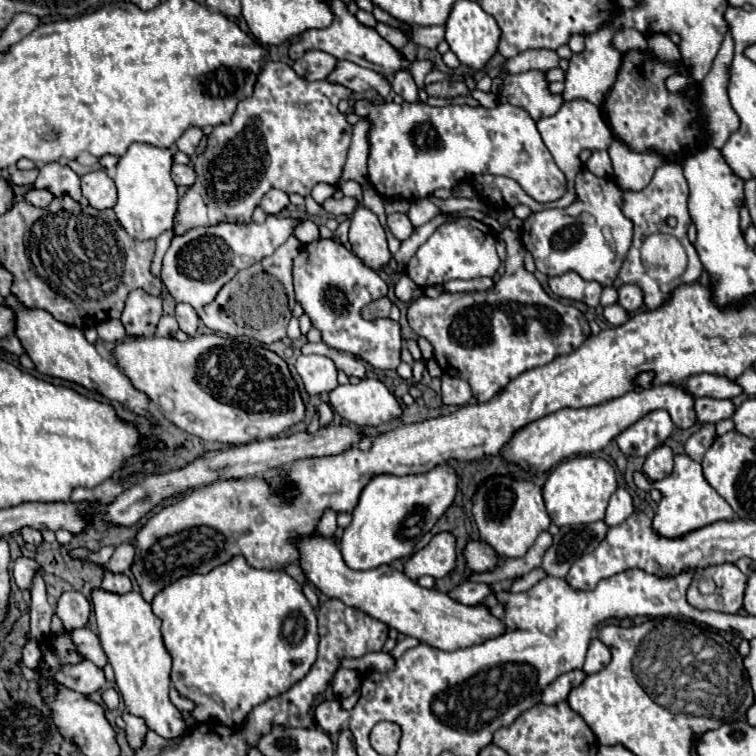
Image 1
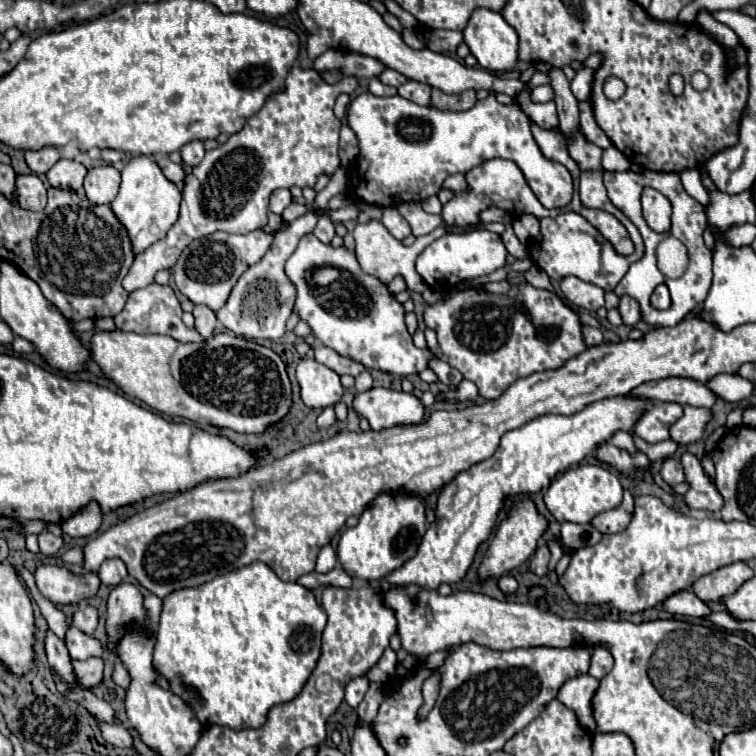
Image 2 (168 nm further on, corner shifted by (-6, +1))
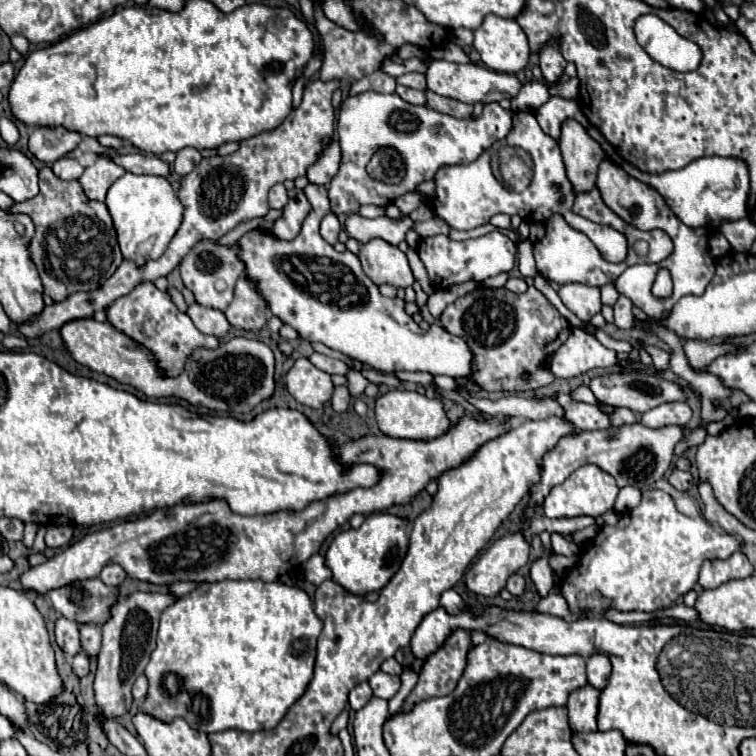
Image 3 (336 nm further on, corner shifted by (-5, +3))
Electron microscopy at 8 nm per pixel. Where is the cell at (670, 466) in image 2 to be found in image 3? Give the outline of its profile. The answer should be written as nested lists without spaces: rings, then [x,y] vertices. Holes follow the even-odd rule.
[[[672,469],[672,473],[668,475],[670,485],[674,485],[678,491],[688,491],[692,485],[692,475],[688,471],[680,471],[680,469]]]

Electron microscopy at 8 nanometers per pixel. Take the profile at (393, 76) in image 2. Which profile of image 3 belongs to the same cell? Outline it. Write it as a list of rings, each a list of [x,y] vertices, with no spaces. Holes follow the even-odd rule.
[[[404,73],[402,77],[396,77],[396,83],[404,85],[404,87],[426,91],[426,79],[422,73]]]

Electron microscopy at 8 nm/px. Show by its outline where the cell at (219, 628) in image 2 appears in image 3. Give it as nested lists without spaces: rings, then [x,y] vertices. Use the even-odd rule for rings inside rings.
[[[224,579],[218,583],[200,583],[194,591],[190,591],[184,597],[178,597],[170,607],[164,609],[160,617],[160,629],[158,629],[158,645],[150,657],[150,663],[146,667],[146,677],[150,681],[150,689],[146,695],[146,701],[142,703],[142,711],[150,713],[162,721],[170,721],[174,717],[184,717],[192,729],[204,731],[204,733],[214,733],[214,731],[224,731],[224,729],[238,729],[238,731],[260,731],[260,729],[274,729],[280,719],[286,715],[288,707],[306,691],[310,679],[312,679],[312,669],[314,669],[314,659],[316,659],[316,639],[322,631],[322,619],[314,613],[314,605],[310,597],[294,585],[286,583],[266,583],[262,579],[248,579],[248,581],[232,581]]]

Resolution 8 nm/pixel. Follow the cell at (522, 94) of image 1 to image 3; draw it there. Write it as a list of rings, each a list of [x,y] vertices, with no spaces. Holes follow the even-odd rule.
[[[550,97],[542,107],[536,109],[536,119],[538,119],[542,131],[554,139],[560,137],[560,125],[566,117],[574,117],[576,121],[580,121],[584,125],[584,129],[602,145],[606,157],[610,157],[610,153],[614,153],[614,147],[602,137],[602,133],[594,125],[590,125],[590,121],[586,119],[586,115],[582,113],[582,109],[576,101],[568,101],[562,97]]]

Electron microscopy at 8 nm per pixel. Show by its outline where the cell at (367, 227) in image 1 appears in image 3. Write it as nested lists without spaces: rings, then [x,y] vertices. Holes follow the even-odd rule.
[[[374,239],[374,241],[368,241],[366,245],[360,245],[358,257],[364,273],[376,285],[390,283],[394,287],[410,287],[416,281],[406,253],[390,245],[388,241]]]

